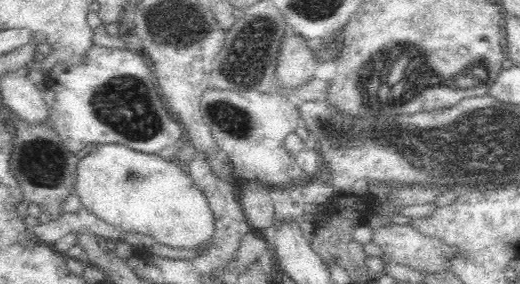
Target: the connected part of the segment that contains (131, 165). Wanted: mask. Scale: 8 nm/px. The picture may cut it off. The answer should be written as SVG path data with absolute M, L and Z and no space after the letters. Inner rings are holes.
M103 144L97 146L91 154L81 158L77 168L77 180L73 190L79 194L81 204L91 210L97 218L105 224L117 228L123 234L139 234L151 238L155 244L163 244L167 248L181 248L181 250L203 250L211 244L215 234L215 214L207 196L201 188L185 174L179 166L161 160L157 154L145 154L131 150L119 144Z

